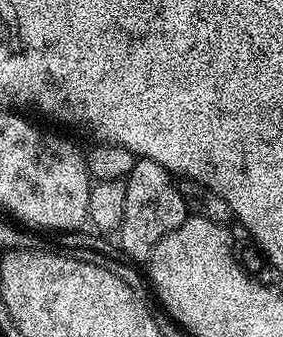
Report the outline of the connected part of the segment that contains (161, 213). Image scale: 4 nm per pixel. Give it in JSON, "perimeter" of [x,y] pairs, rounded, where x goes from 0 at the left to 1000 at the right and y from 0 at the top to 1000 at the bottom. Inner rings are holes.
{"perimeter":[[[481,469],[470,501],[445,525],[442,549],[442,644],[428,656],[413,706],[420,733],[445,766],[530,772],[541,739],[569,703],[611,691],[625,668],[661,653],[668,635],[654,596],[633,570],[629,540],[601,507],[587,507],[555,478]]]}

